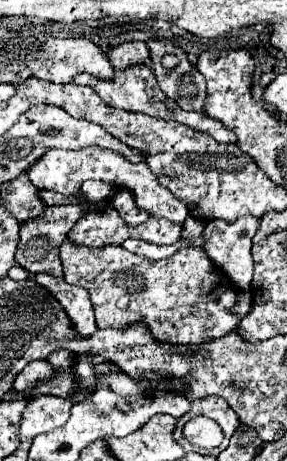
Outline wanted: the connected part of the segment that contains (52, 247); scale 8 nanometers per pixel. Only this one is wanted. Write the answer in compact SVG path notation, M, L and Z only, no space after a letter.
M54 205L54 207L46 207L38 217L24 221L20 225L20 243L16 251L16 263L34 275L48 273L54 277L62 277L62 261L58 257L58 245L66 241L66 235L82 215L84 215L84 209L80 205L58 205L58 207Z

